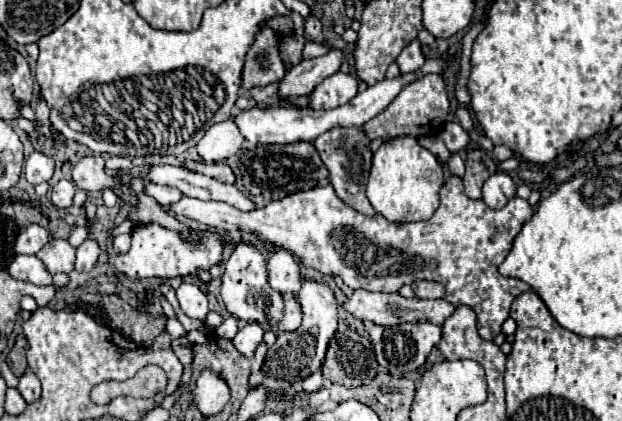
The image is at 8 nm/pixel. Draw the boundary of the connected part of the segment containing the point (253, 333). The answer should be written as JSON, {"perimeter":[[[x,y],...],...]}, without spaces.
{"perimeter":[[[247,323],[247,325],[243,325],[239,331],[237,331],[237,335],[235,335],[235,339],[233,339],[233,345],[237,347],[237,351],[241,353],[241,355],[245,355],[245,357],[253,357],[253,353],[255,353],[255,347],[259,345],[259,341],[261,341],[261,331],[259,331],[259,327],[261,325],[257,325],[257,323]]]}

